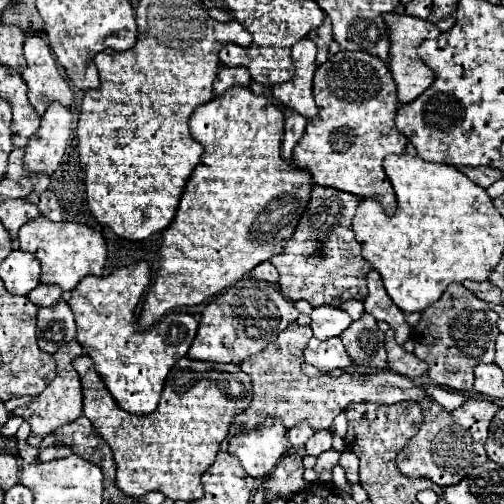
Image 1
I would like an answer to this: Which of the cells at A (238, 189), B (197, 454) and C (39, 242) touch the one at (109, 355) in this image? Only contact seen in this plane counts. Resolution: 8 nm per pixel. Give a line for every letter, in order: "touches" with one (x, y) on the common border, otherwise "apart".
A: touches (156, 323)
B: touches (113, 397)
C: touches (81, 279)

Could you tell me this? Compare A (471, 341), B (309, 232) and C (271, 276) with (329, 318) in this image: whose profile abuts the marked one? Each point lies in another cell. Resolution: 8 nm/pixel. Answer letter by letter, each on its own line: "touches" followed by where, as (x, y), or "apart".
A: apart
B: touches (327, 304)
C: apart

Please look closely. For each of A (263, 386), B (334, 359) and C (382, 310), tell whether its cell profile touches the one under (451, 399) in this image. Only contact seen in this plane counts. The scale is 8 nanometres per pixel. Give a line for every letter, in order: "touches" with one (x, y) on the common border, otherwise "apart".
A: touches (426, 391)
B: apart
C: apart

